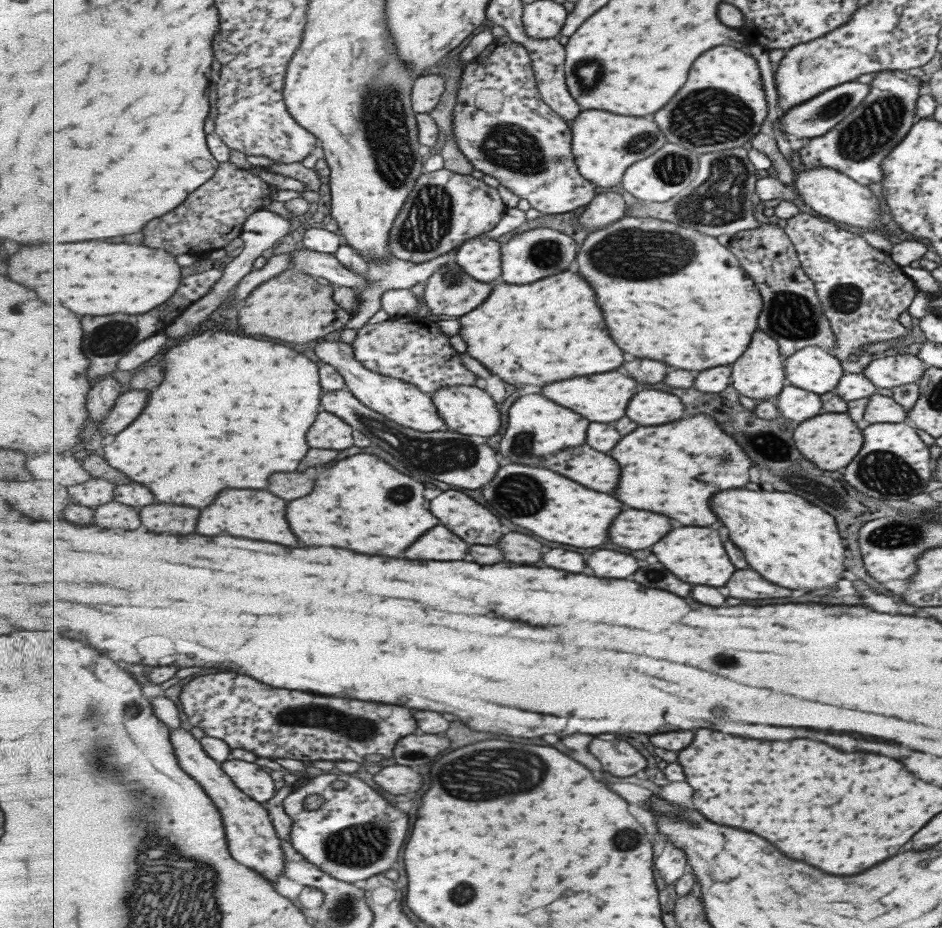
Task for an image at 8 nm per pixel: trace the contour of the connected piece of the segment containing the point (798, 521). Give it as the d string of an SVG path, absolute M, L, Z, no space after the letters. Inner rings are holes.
M739 488L735 492L723 492L715 496L715 512L719 512L719 518L729 526L731 540L745 550L747 562L751 568L755 568L763 578L771 580L773 584L791 588L791 590L803 590L821 594L819 590L831 592L835 590L835 584L841 580L845 567L843 566L845 546L841 542L841 535L837 531L835 519L821 506L815 506L807 502L805 498L791 494L791 492L753 492Z

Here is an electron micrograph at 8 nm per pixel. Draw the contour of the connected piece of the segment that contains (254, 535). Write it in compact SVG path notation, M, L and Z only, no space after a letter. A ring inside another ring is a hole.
M267 490L223 492L223 496L219 496L215 506L203 510L203 516L199 520L199 534L205 534L205 536L231 534L231 536L241 536L241 538L251 538L251 540L277 542L277 544L285 544L293 548L301 546L287 522L287 502Z

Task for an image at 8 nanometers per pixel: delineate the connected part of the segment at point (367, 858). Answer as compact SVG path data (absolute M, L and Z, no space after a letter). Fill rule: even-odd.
M343 772L318 773L311 782L303 786L294 786L293 794L284 801L287 813L294 818L291 830L291 842L293 847L303 854L311 863L319 866L331 876L345 882L359 882L359 880L370 879L391 870L393 864L399 860L399 852L403 844L407 842L407 834L411 830L411 818L407 812L401 812L395 804L391 804L381 792L377 792L373 786L369 786L365 780L350 776ZM342 780L345 786L342 789L333 788L333 782ZM309 794L318 794L323 797L324 802L315 810L305 808L305 798Z

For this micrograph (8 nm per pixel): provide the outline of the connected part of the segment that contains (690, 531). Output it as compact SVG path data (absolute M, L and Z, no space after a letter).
M683 526L675 528L667 540L661 540L655 544L653 554L659 556L659 560L681 580L691 584L707 584L707 586L727 586L727 582L737 572L737 566L727 556L727 550L723 546L719 530L703 528L703 526Z

